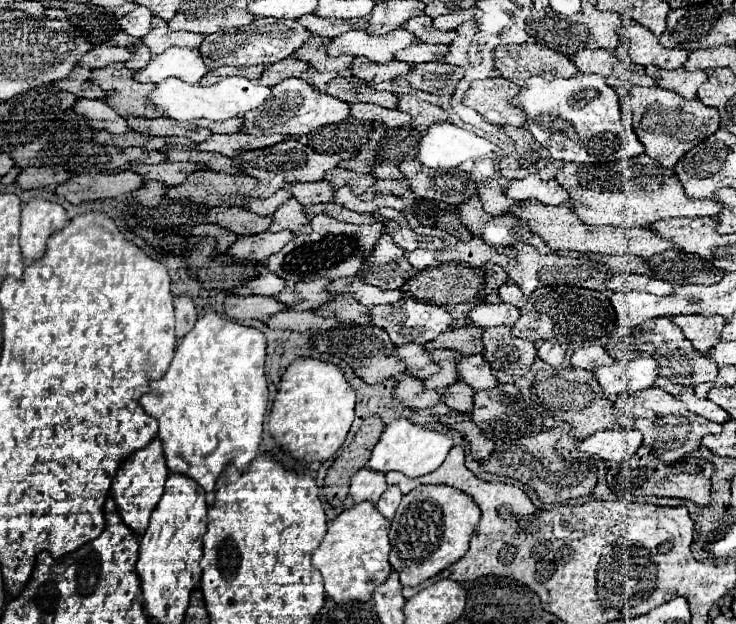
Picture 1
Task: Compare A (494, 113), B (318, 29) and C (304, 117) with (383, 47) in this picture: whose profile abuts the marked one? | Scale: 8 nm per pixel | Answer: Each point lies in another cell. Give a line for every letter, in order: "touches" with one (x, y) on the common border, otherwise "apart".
A: apart
B: touches (348, 30)
C: apart

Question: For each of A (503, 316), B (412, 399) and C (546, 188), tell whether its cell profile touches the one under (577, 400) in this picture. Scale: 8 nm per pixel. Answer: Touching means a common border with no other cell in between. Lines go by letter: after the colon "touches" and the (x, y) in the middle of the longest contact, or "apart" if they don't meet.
A: apart
B: apart
C: apart

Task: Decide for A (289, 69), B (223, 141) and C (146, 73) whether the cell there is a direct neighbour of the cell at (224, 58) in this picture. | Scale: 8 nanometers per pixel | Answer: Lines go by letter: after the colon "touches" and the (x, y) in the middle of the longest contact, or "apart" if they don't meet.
A: touches (278, 60)
B: apart
C: touches (203, 59)

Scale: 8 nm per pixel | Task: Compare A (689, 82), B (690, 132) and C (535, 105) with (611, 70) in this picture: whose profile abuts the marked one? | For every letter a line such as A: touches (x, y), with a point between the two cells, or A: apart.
A: touches (649, 75)
B: touches (640, 85)
C: touches (602, 77)

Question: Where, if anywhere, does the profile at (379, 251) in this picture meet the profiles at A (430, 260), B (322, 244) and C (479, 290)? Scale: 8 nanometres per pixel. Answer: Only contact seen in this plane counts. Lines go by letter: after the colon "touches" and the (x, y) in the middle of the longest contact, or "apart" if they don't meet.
A: touches (408, 262)
B: touches (370, 254)
C: touches (408, 279)

